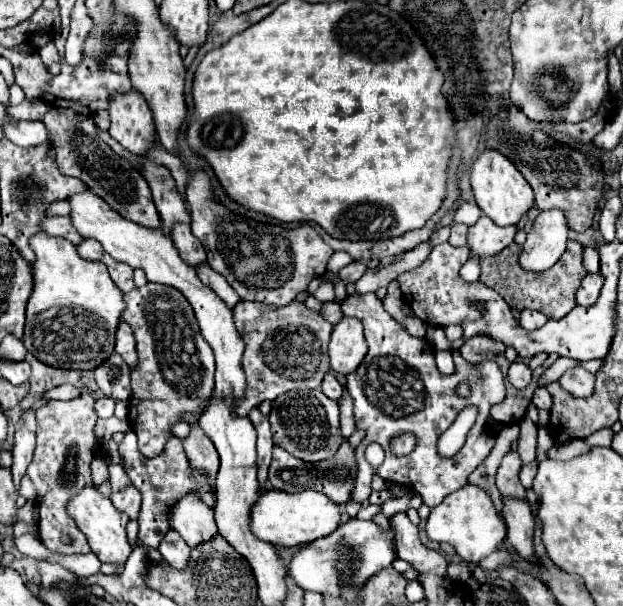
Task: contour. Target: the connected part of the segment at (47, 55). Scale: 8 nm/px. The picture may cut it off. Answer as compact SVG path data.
M52 40L44 48L40 48L40 56L42 56L44 66L50 70L50 74L58 74L60 72L60 54L58 54L58 50Z

